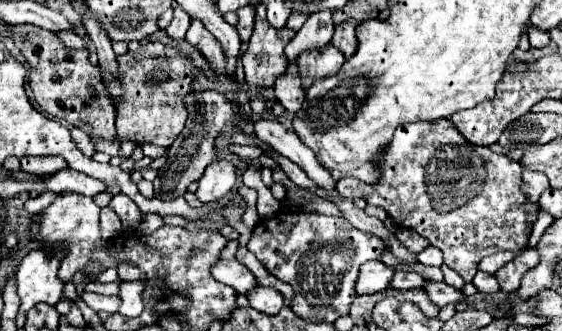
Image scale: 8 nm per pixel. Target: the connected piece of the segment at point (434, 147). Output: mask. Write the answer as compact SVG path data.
M445 119L445 121L437 121L437 123L407 123L407 125L403 125L403 127L399 127L399 129L395 131L393 141L391 141L391 145L387 147L387 151L385 151L385 155L383 155L383 161L381 161L381 167L379 167L379 171L381 171L381 181L379 181L377 185L365 185L365 183L361 183L361 181L349 177L349 179L341 179L341 181L337 183L337 191L339 191L343 197L347 197L347 199L357 199L357 197L361 197L361 199L365 199L369 205L375 205L375 207L385 209L387 215L395 221L395 225L405 227L405 229L411 229L411 231L417 231L421 237L429 239L429 243L431 243L433 247L437 247L437 249L443 251L443 263L445 263L447 267L451 267L453 271L457 271L457 273L469 283L469 281L475 277L477 265L479 265L479 261L481 261L483 257L493 255L493 253L499 253L499 251L521 253L521 251L525 251L525 247L527 247L527 239L529 239L531 227L533 227L533 223L535 223L535 219L537 219L537 205L529 205L529 201L525 201L525 193L521 193L521 169L523 169L523 167L521 167L517 161L509 159L507 155L497 155L497 153L493 153L489 147L477 147L477 145L467 143L465 137L457 131L457 127L455 127L451 121L447 121L447 119Z

